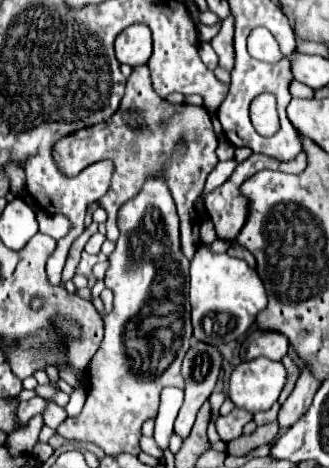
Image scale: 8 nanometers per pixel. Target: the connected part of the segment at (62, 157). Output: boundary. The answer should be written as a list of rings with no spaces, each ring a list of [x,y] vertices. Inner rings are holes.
[[[140,66],[140,68],[132,70],[132,74],[126,82],[126,94],[120,102],[118,112],[108,122],[100,122],[96,126],[78,130],[76,134],[62,138],[54,146],[54,158],[56,158],[58,168],[66,176],[74,176],[82,168],[86,168],[98,160],[112,160],[114,162],[114,176],[112,176],[110,192],[106,192],[106,196],[100,202],[100,206],[108,212],[106,238],[112,242],[116,242],[120,236],[120,232],[116,228],[118,208],[140,192],[140,188],[148,176],[164,174],[168,186],[172,188],[172,198],[176,202],[178,216],[180,216],[182,252],[188,258],[192,258],[200,246],[200,234],[198,234],[200,224],[198,224],[198,214],[194,210],[194,200],[202,194],[204,184],[206,184],[206,176],[218,164],[216,146],[218,146],[218,140],[216,140],[216,134],[212,130],[208,110],[204,106],[188,106],[188,104],[174,104],[172,106],[170,102],[166,102],[164,98],[160,98],[154,92],[148,66]],[[180,138],[184,138],[190,148],[204,150],[204,172],[180,172],[184,158],[180,158],[174,152],[174,146]]]

